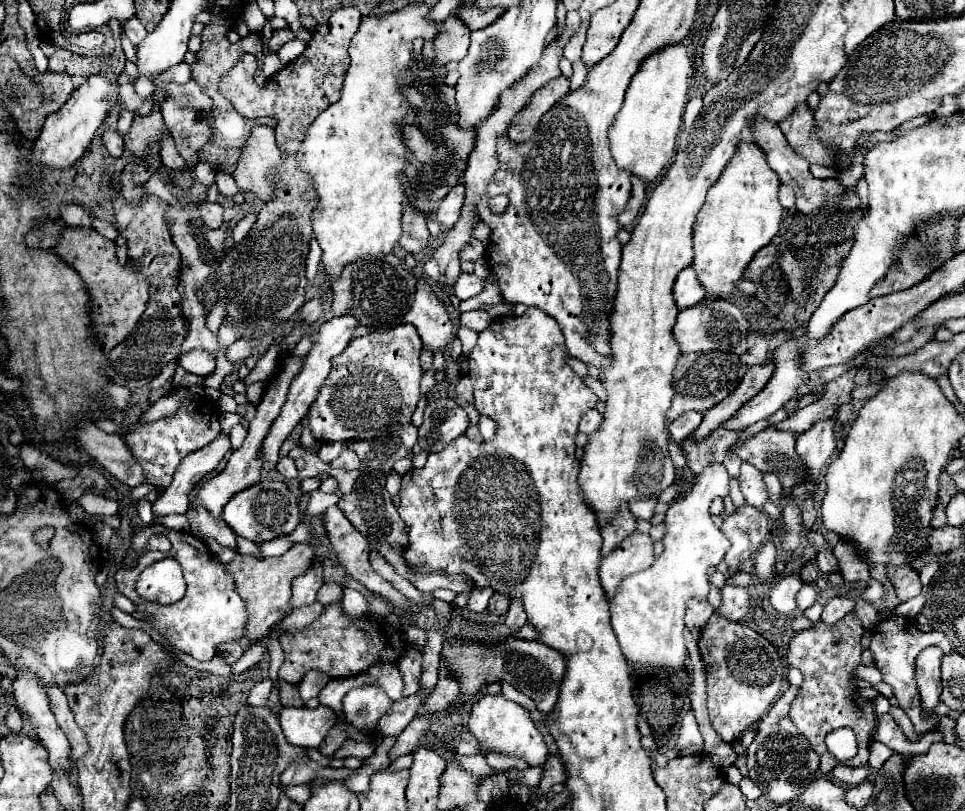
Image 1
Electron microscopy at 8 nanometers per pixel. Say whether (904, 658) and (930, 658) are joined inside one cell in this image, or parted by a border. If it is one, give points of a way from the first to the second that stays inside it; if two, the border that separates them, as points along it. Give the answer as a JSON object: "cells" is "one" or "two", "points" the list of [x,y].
{"cells":"two","points":[[924,713],[921,707],[916,680],[916,658],[919,656],[919,653],[922,653],[926,648],[930,648],[930,646],[941,648],[945,653]]}

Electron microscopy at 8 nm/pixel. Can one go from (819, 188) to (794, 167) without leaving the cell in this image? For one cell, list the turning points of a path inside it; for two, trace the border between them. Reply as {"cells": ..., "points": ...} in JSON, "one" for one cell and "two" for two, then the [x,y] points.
{"cells":"one","points":[[802,181]]}

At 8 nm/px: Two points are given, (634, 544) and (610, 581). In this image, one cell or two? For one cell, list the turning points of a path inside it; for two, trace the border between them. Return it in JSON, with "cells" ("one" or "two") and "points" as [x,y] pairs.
{"cells":"one","points":[[620,560],[606,577]]}

